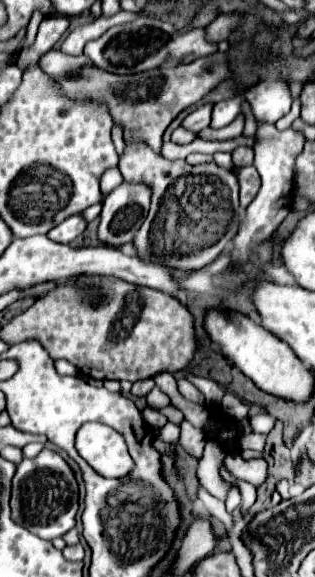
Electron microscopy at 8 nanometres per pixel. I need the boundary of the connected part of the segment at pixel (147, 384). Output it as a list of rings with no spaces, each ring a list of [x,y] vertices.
[[[152,378],[139,380],[133,384],[131,393],[137,397],[146,396],[155,386],[154,380]]]

